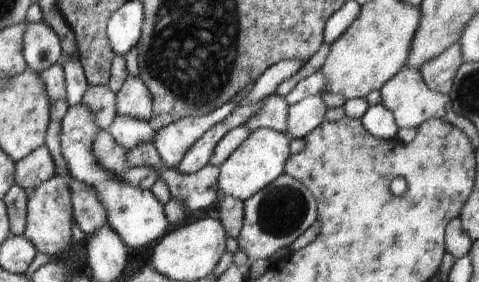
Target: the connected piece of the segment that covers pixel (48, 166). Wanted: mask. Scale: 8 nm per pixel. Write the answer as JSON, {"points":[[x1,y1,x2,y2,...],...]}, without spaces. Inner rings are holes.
{"points":[[47,143,17,165,17,184,24,187,30,196,42,183,59,173,55,156]]}

